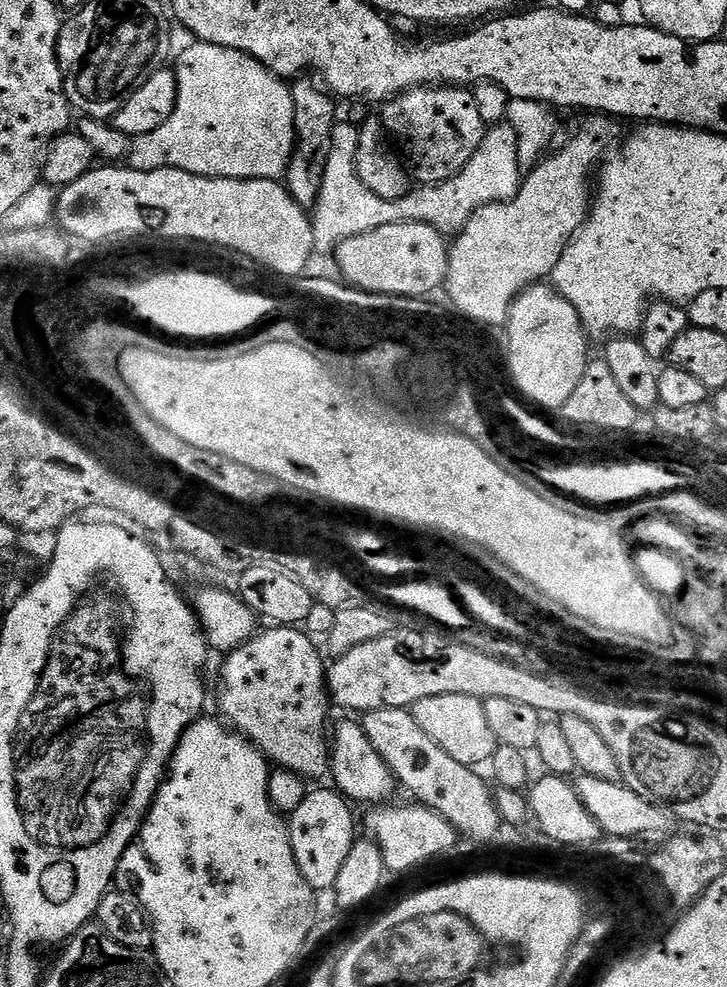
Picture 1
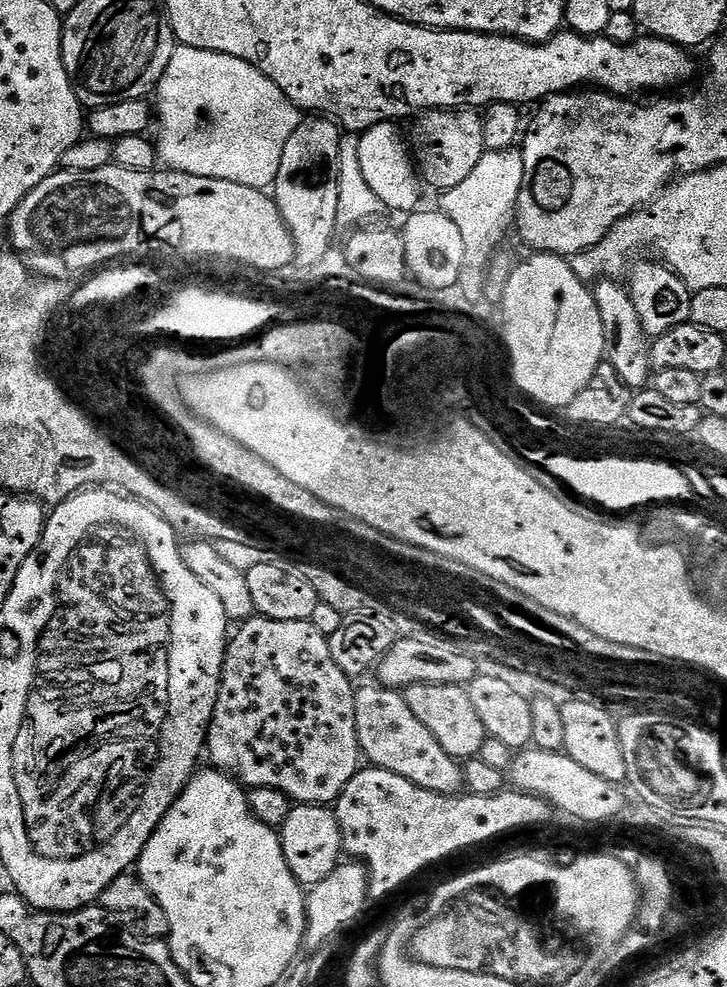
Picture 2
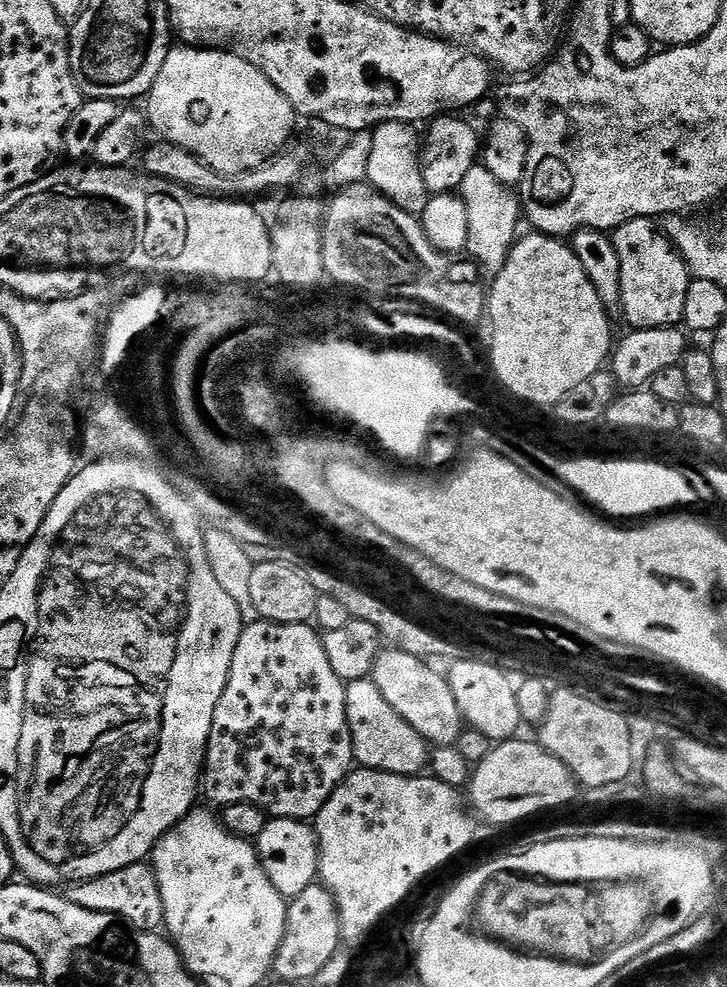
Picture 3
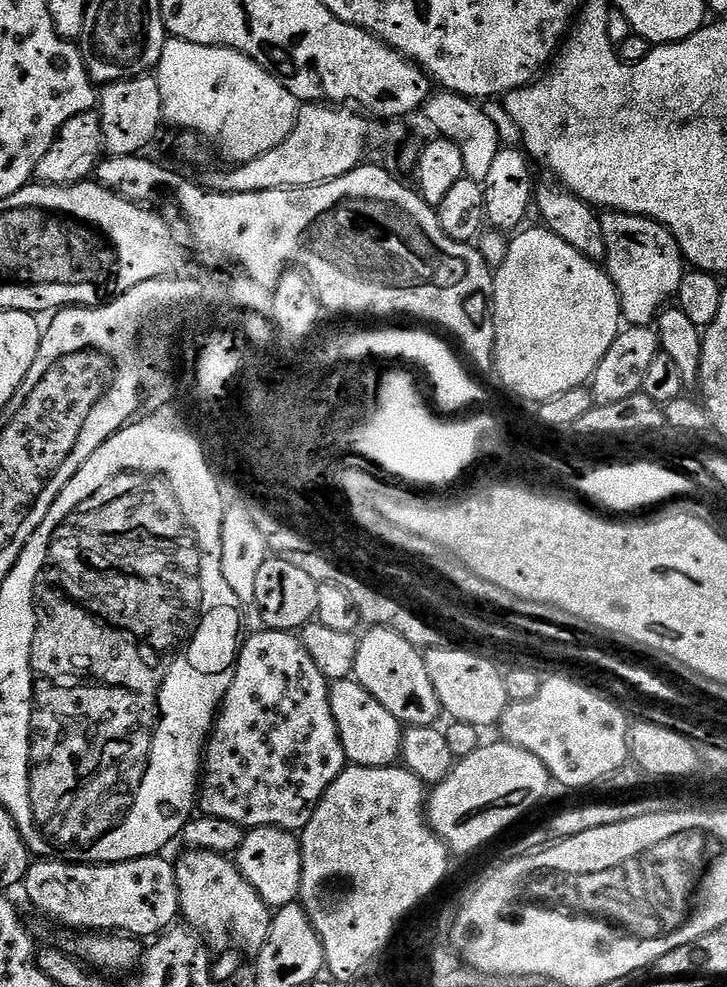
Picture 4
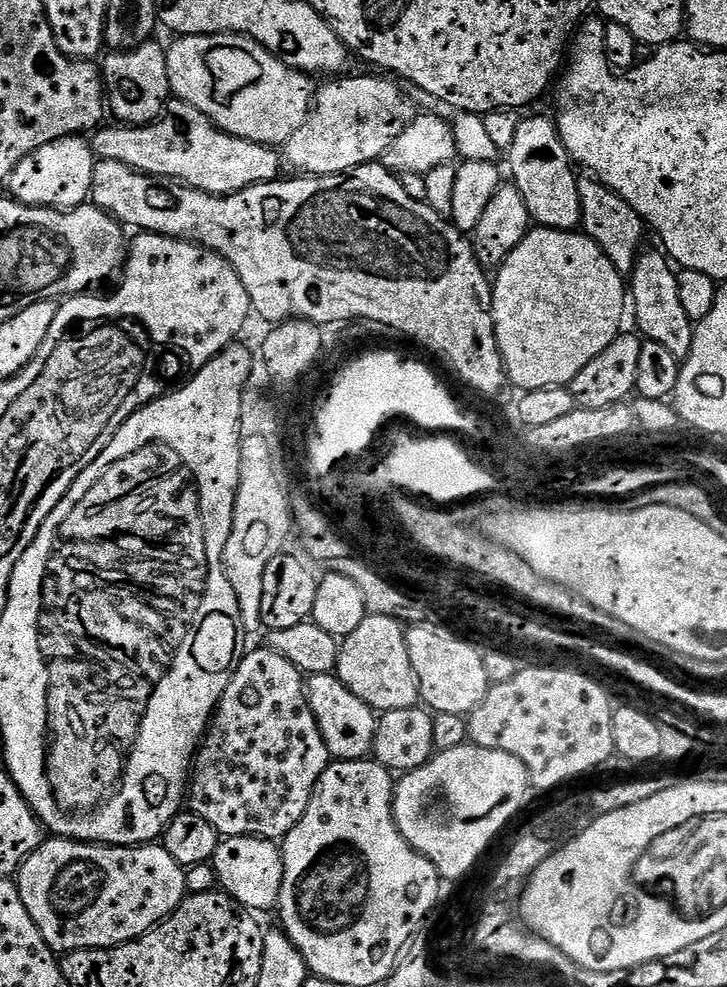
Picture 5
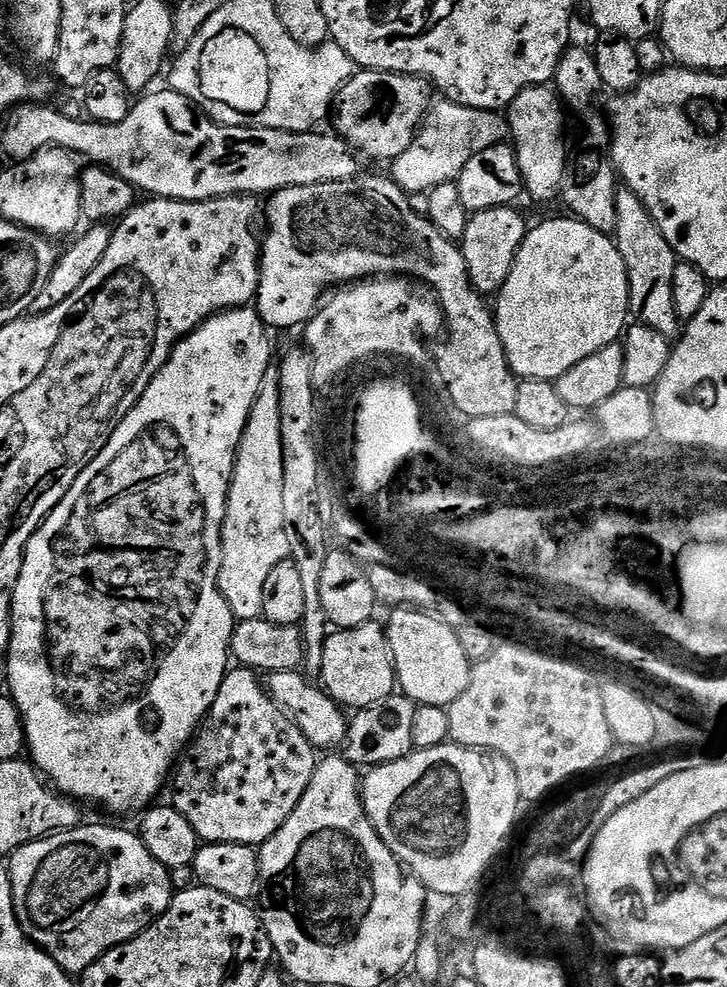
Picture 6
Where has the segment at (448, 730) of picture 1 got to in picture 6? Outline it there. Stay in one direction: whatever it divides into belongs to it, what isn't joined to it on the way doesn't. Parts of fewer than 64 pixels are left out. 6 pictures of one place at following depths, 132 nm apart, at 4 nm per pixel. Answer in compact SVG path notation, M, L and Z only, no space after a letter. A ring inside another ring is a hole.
M369 622L357 628L341 628L333 631L324 646L324 663L326 665L326 691L335 698L337 704L348 710L369 708L397 691L396 667L394 658L390 654L390 642L383 623Z

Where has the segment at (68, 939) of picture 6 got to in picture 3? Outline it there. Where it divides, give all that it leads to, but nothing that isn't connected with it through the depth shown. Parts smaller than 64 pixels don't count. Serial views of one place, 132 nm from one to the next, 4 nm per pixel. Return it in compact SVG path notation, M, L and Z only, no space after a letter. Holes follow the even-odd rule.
M144 862L131 864L93 880L81 880L71 885L66 895L69 900L91 912L121 916L125 924L140 928L143 932L155 932L164 923L164 907L162 894L158 890L156 871Z

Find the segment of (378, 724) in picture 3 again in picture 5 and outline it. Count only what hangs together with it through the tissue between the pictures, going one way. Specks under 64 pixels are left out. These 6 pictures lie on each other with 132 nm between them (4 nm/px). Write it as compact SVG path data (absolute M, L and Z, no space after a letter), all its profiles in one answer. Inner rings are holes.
M327 672L314 674L306 680L310 710L317 720L322 740L332 760L363 760L371 753L378 713L344 685L339 675Z

